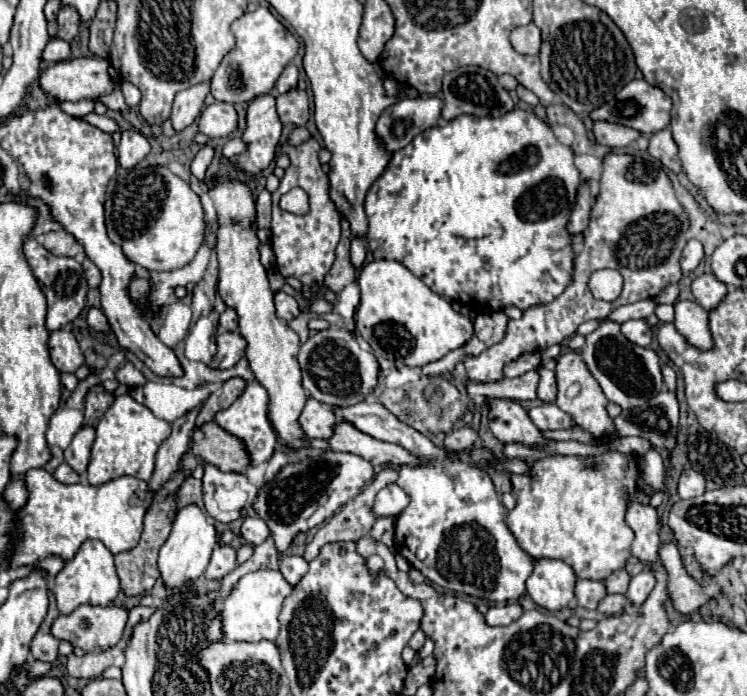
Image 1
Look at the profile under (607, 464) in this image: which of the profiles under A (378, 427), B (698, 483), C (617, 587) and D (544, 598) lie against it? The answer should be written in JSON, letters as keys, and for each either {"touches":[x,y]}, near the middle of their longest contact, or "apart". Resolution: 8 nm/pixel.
{"A":{"touches":[516,538]},"B":"apart","C":{"touches":[615,571]},"D":{"touches":[560,561]}}

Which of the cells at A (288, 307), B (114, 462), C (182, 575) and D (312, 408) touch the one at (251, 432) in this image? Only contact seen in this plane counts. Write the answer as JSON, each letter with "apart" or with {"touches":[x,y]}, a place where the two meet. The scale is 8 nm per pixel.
{"A":"apart","B":"apart","C":"apart","D":"apart"}

